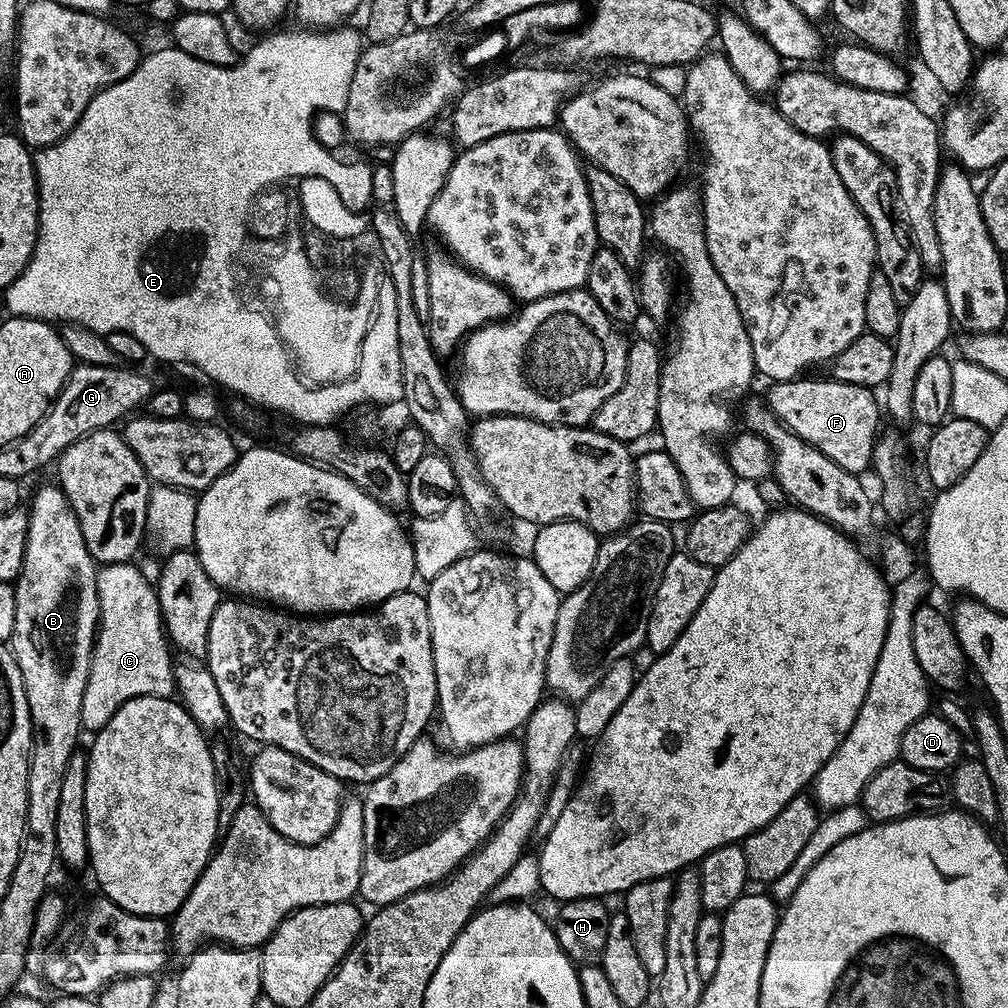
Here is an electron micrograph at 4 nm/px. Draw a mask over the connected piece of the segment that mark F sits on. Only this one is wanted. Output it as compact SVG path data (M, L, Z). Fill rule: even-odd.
M793 378L782 380L771 385L766 403L771 408L777 420L789 428L798 438L812 444L820 453L829 460L842 466L848 472L863 473L863 468L868 468L873 463L873 445L878 439L876 423L880 420L880 412L876 409L876 400L873 389L854 386L846 382L838 382L831 378L825 380L804 380L805 378Z

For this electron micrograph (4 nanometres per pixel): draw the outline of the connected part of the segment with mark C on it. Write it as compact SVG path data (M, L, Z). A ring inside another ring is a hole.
M135 563L126 564L106 564L103 565L96 573L96 589L98 590L98 606L100 607L100 622L96 634L96 643L92 648L92 665L89 666L89 678L86 682L85 693L82 694L82 710L81 710L81 729L85 733L95 734L106 726L106 722L110 722L110 718L119 708L126 702L130 702L130 698L138 698L139 696L167 696L171 697L172 693L172 656L169 641L166 639L166 633L162 625L162 617L160 614L160 600L156 596L156 590L153 581L147 580L138 569Z

